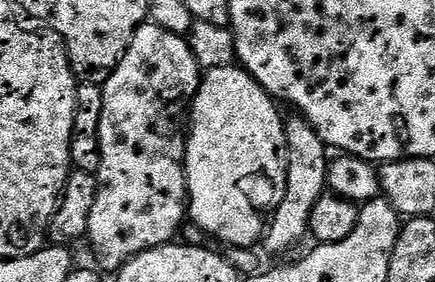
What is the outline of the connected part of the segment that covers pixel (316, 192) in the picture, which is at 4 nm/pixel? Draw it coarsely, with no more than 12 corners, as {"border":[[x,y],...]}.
{"border":[[299,117],[284,124],[285,185],[262,239],[284,255],[308,235],[330,151]]}

